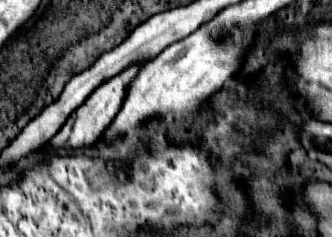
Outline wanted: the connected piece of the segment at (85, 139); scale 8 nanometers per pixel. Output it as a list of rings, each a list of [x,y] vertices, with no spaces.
[[[133,65],[133,67],[125,69],[123,73],[115,75],[113,79],[105,81],[101,87],[97,87],[97,89],[89,95],[89,99],[87,99],[79,109],[73,111],[73,115],[65,121],[65,125],[61,127],[61,131],[59,131],[55,137],[51,137],[47,145],[49,145],[51,149],[61,149],[61,147],[63,147],[63,149],[79,149],[79,147],[93,145],[93,143],[101,137],[103,129],[105,129],[105,127],[113,121],[113,117],[119,113],[121,103],[123,103],[123,99],[125,99],[127,85],[133,81],[133,77],[137,75],[139,69],[141,69],[141,65]]]

